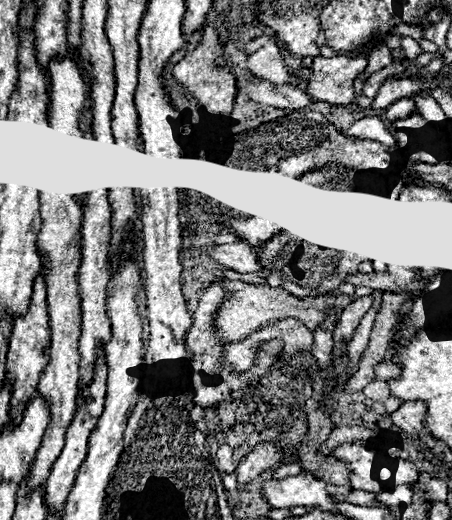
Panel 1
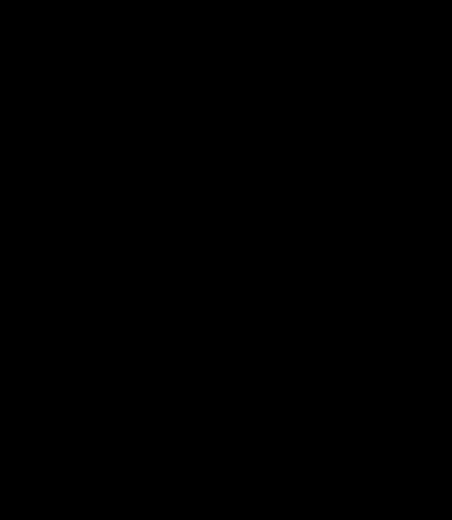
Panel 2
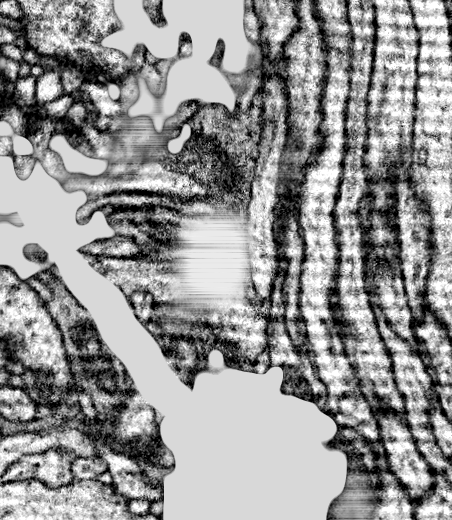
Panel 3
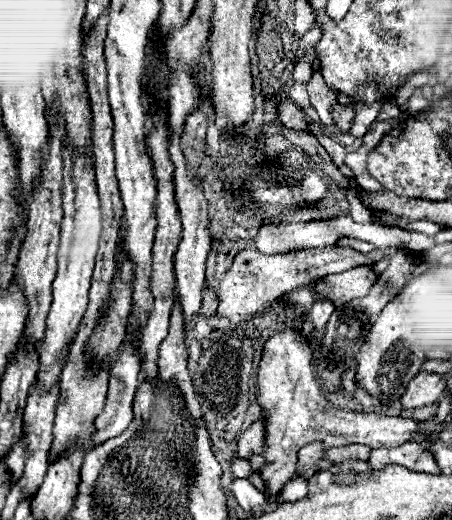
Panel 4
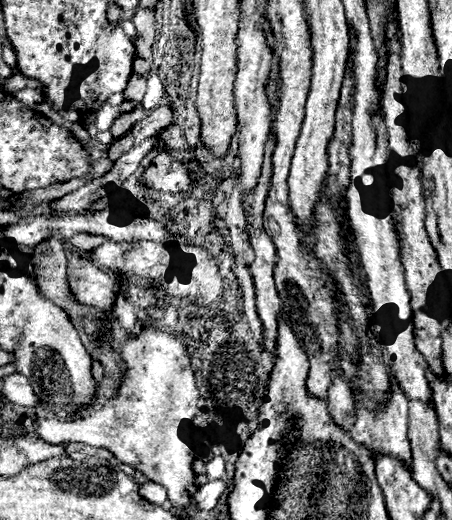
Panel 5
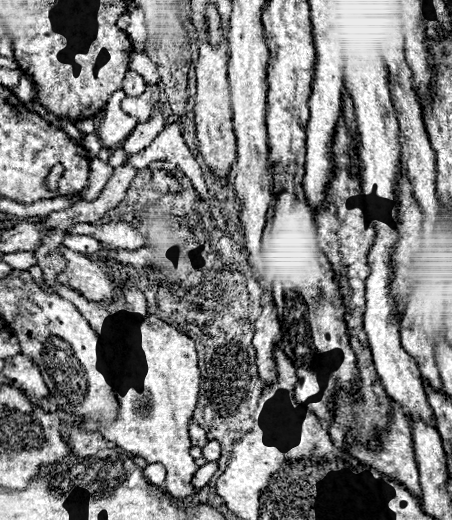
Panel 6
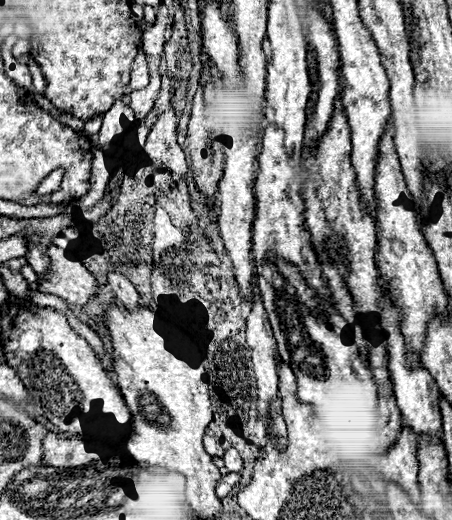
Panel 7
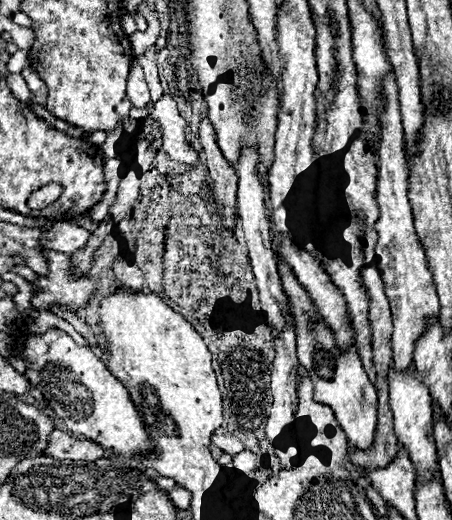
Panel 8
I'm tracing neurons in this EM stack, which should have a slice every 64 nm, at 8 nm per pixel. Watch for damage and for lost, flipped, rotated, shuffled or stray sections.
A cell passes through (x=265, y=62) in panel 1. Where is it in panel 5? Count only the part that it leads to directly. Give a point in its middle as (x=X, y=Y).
(x=162, y=117)

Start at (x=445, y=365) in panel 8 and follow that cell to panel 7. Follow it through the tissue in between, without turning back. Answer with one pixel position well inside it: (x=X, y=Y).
(x=445, y=352)

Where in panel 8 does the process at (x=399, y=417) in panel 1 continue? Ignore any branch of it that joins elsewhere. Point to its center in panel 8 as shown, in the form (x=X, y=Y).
(x=6, y=378)

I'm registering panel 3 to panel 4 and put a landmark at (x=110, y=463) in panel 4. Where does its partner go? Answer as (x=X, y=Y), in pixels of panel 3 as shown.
(x=353, y=453)

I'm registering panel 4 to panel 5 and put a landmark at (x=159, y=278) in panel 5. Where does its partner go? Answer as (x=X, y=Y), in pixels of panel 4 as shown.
(x=290, y=274)

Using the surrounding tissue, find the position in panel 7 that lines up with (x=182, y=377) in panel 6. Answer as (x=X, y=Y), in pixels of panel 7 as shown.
(x=190, y=380)

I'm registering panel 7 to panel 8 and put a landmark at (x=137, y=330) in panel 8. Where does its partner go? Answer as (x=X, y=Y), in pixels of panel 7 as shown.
(x=136, y=334)

